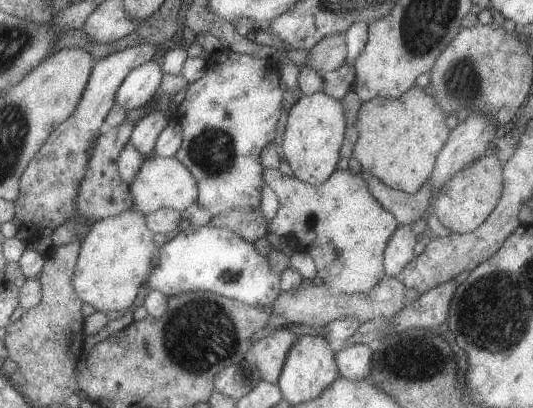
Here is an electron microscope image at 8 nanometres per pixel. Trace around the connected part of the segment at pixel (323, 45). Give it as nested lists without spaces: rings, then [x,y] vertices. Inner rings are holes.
[[[336,32],[333,34],[326,34],[326,37],[323,37],[322,39],[319,39],[308,51],[307,56],[305,59],[305,67],[298,67],[300,68],[310,68],[317,71],[332,71],[335,69],[338,69],[344,63],[345,57],[346,57],[347,51],[345,48],[345,33],[344,32]]]

